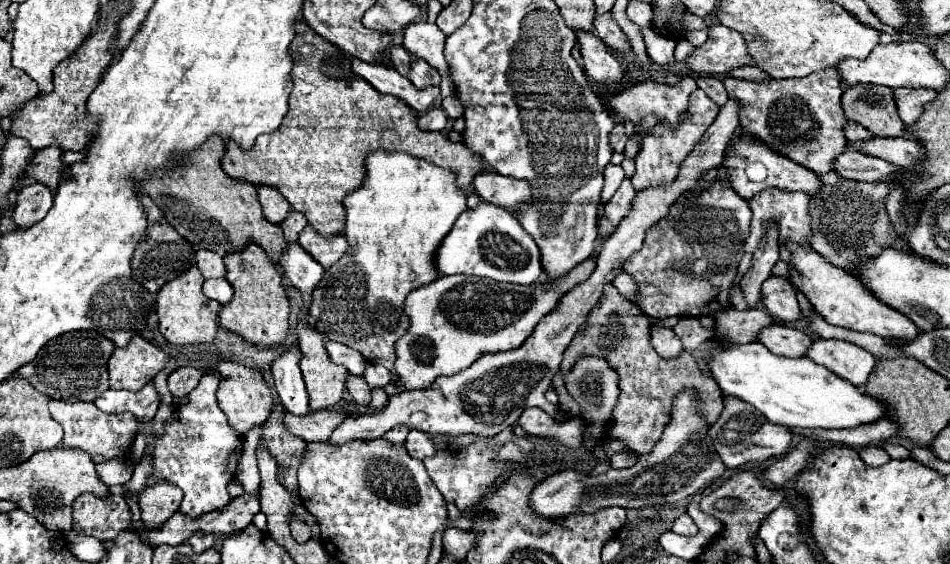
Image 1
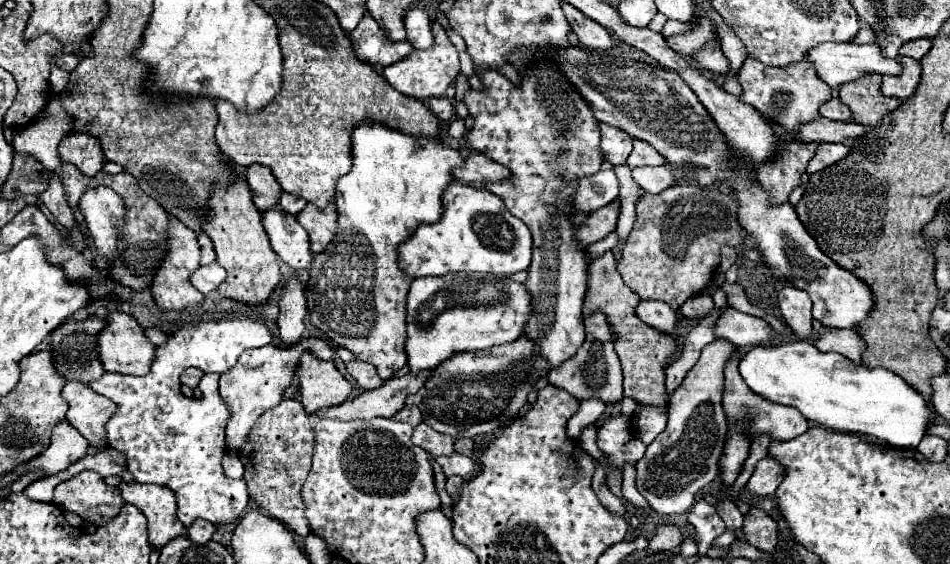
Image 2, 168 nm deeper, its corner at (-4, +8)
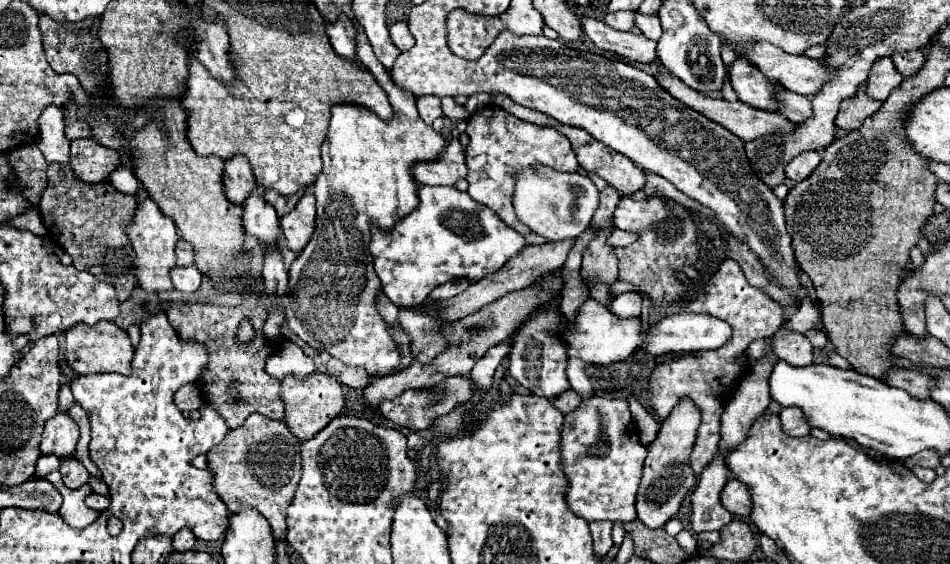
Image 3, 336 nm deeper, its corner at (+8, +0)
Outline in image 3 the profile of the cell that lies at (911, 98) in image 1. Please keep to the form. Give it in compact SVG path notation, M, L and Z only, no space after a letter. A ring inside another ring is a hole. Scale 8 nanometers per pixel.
M879 58L871 68L871 76L867 80L867 96L875 100L887 100L889 92L903 82L903 76L893 66L891 58Z

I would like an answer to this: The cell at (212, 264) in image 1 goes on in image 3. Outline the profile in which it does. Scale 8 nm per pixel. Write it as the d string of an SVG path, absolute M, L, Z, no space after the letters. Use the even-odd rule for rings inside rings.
M185 240L177 244L177 266L191 266L195 262L195 250Z

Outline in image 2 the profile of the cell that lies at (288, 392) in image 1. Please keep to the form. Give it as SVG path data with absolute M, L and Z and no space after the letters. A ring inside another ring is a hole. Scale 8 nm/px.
M291 276L285 286L283 286L283 294L279 298L279 336L283 346L293 346L295 342L301 340L303 336L303 318L307 314L305 308L305 292L303 292L303 284L301 280L297 280L297 276Z

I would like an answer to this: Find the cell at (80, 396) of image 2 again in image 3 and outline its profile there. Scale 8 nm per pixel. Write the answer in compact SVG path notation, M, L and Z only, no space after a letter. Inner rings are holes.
M61 386L59 388L59 410L69 412L71 406L73 406L73 394L71 394L69 386Z

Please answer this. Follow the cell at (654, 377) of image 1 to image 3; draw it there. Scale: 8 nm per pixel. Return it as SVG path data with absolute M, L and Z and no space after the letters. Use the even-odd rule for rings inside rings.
M611 228L601 230L595 240L587 246L581 264L581 276L589 282L589 294L599 304L611 306L613 294L611 284L617 280L617 260L611 246L605 244L605 238L611 234Z

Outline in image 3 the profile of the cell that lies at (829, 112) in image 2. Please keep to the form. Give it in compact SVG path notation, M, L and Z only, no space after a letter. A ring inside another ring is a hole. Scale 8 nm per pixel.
M781 92L781 96L777 96L781 102L783 102L783 108L781 108L781 114L785 118L789 118L791 122L797 122L801 124L803 120L809 120L811 118L811 100L807 96L799 96L795 92Z

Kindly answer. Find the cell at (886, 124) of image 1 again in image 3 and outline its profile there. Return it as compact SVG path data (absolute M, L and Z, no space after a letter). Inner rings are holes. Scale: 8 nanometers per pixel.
M861 86L855 96L851 96L851 98L847 98L847 100L841 102L839 114L835 118L835 124L839 128L847 130L847 132L859 130L861 124L863 124L863 120L869 118L869 116L873 116L881 108L881 104L883 102L869 98L865 94L865 86Z

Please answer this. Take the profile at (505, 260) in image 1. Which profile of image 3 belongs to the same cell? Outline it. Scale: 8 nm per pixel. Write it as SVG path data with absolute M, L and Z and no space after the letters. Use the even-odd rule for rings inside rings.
M419 186L417 194L419 206L391 232L373 228L369 244L383 292L395 306L419 306L435 286L455 278L481 280L523 250L523 236L505 226L493 210L471 200L467 192L453 186Z

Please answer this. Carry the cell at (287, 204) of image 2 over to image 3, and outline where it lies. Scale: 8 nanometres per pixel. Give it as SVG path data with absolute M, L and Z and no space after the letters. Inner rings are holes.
M265 190L265 200L277 210L279 216L285 216L287 212L291 212L297 204L297 196L293 198L285 198L285 196L279 196L277 192L271 192L271 190Z

